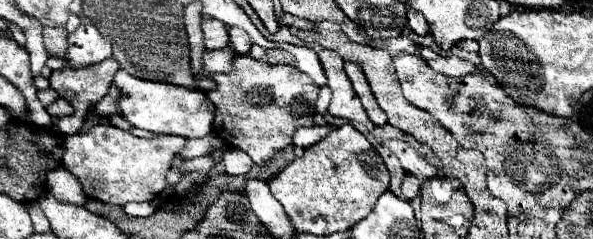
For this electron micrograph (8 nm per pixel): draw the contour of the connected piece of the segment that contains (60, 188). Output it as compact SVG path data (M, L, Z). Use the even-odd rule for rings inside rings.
M63 167L47 171L47 187L49 187L51 195L55 195L61 201L75 203L75 205L83 205L87 201L85 193L81 191L79 181Z

